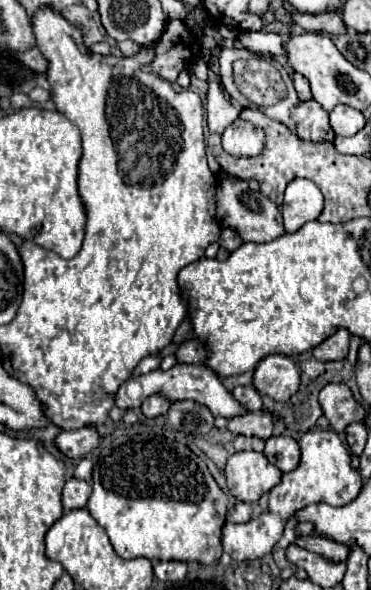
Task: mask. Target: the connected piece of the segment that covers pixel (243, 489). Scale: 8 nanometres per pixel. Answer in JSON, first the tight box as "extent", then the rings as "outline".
{"extent":[225,452,283,502],"outline":[[[235,452],[225,466],[229,492],[243,502],[255,502],[281,482],[283,472],[261,452]]]}

